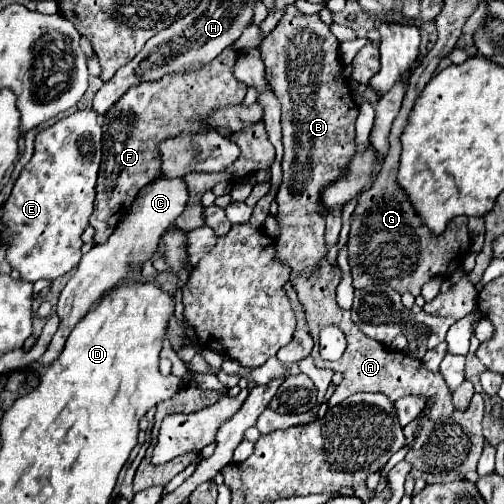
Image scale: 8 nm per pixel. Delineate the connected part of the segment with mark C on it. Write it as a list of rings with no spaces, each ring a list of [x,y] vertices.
[[[181,177],[179,179],[157,179],[157,181],[149,183],[147,187],[143,187],[143,191],[139,191],[129,215],[115,227],[115,231],[111,233],[111,237],[103,245],[95,245],[87,255],[81,257],[73,277],[69,279],[69,283],[61,291],[59,301],[57,301],[57,315],[59,315],[61,323],[59,323],[59,329],[53,335],[47,351],[39,359],[41,363],[47,365],[59,355],[69,333],[77,325],[77,321],[85,313],[89,313],[89,309],[101,299],[101,295],[107,289],[129,279],[129,275],[131,275],[129,269],[139,267],[143,261],[147,261],[151,257],[151,253],[159,245],[161,235],[185,211],[187,203],[189,203],[189,187],[187,187],[185,179],[181,179]]]

